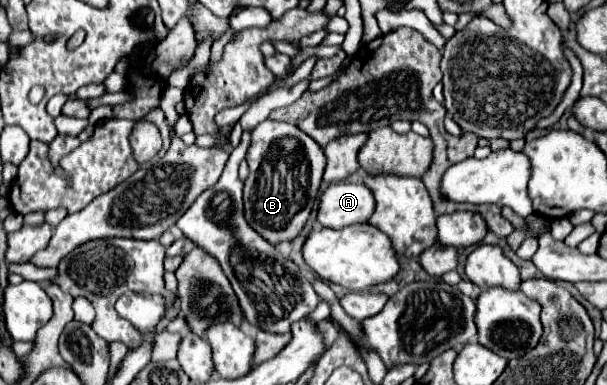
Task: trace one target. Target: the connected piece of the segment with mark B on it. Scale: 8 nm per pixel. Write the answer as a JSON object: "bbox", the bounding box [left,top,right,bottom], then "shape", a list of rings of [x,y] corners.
{"bbox":[244,120,326,244],"shape":[[[264,120],[250,132],[246,162],[250,166],[250,176],[244,182],[244,218],[272,244],[296,238],[320,190],[326,166],[322,148],[292,124]]]}

